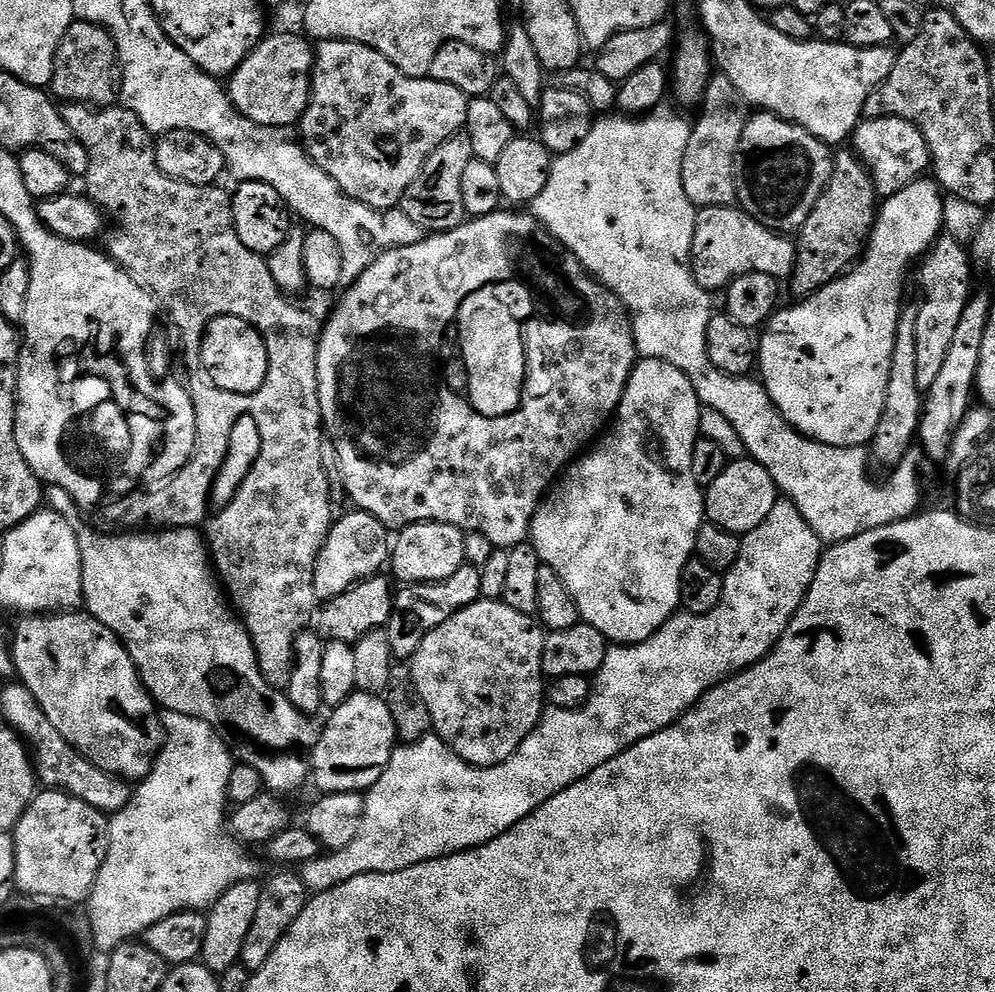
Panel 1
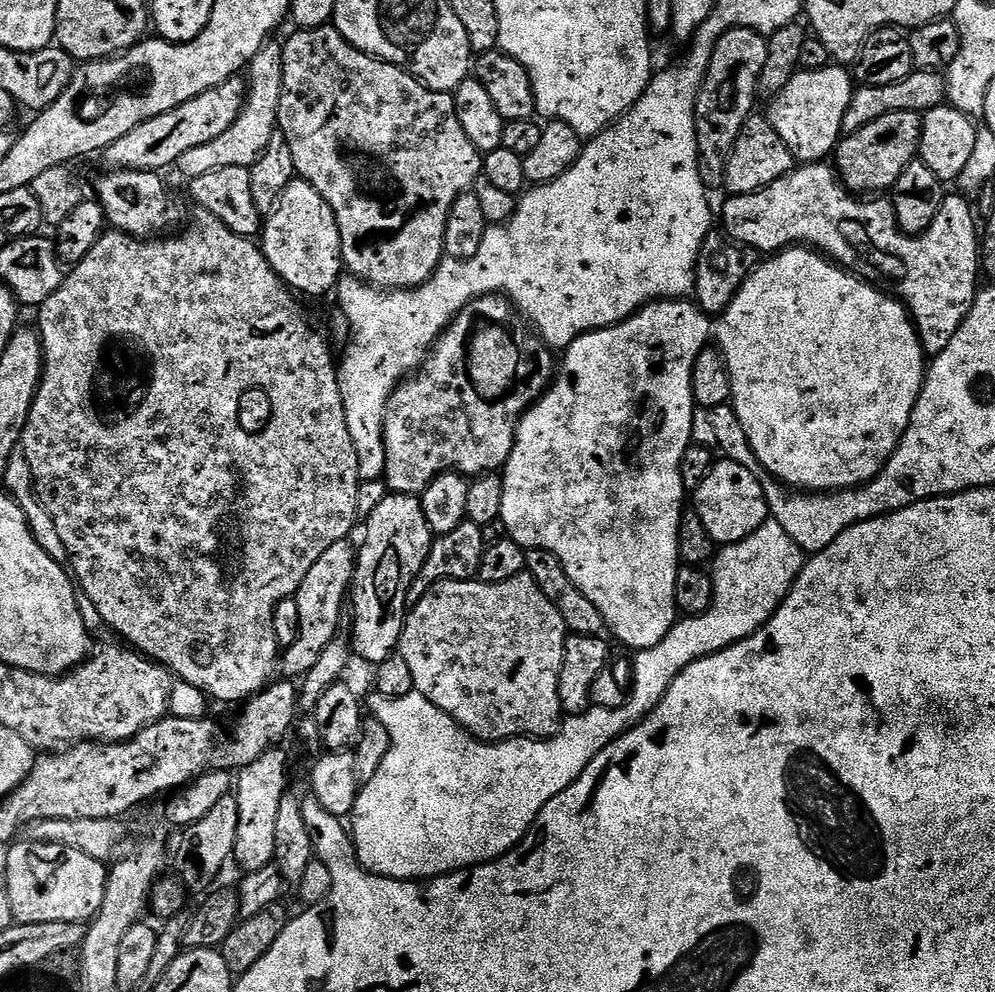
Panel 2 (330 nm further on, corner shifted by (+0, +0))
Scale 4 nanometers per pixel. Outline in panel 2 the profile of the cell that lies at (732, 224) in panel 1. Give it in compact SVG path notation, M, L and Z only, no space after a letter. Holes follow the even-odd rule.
M808 162L793 167L791 172L756 192L745 196L729 195L724 204L723 231L729 240L751 248L757 254L775 254L786 248L803 246L827 256L853 274L859 273L869 284L887 290L907 308L920 336L920 345L929 357L942 354L942 350L950 346L950 338L958 334L978 291L978 224L976 228L972 208L964 201L967 199L960 194L945 195L934 222L930 222L930 226L920 235L906 236L897 227L891 203L887 199L857 198L849 194L841 186L833 169L826 165L824 162Z

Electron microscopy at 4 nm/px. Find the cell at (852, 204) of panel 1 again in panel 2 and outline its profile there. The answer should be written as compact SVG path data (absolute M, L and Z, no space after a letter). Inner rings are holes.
M887 112L854 134L844 136L834 149L834 172L852 194L880 194L898 182L898 174L917 159L920 143L919 112Z

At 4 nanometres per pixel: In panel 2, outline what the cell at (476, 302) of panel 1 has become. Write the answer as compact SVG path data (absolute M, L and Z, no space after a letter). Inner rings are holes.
M483 296L468 303L449 322L442 335L437 338L431 352L424 357L424 363L420 365L418 371L397 384L392 396L388 399L388 405L384 410L385 462L382 477L387 491L389 493L406 494L407 496L419 496L426 490L426 486L430 486L430 482L434 482L434 478L438 478L443 472L458 472L465 478L499 473L503 469L504 463L510 458L510 450L514 446L514 438L516 437L516 426L520 423L521 416L544 395L554 375L554 360L552 364L551 355L553 356L553 353L529 331L525 321L521 319L516 309L503 296Z

